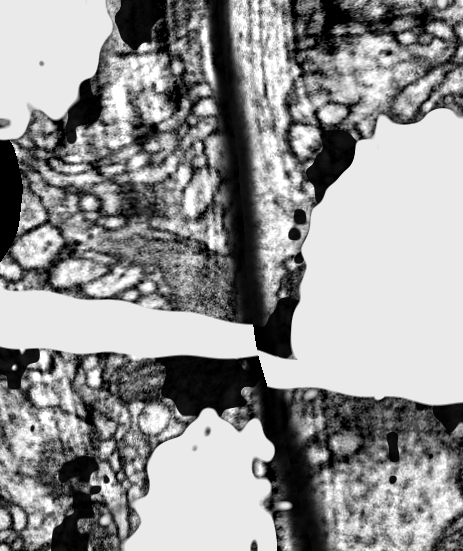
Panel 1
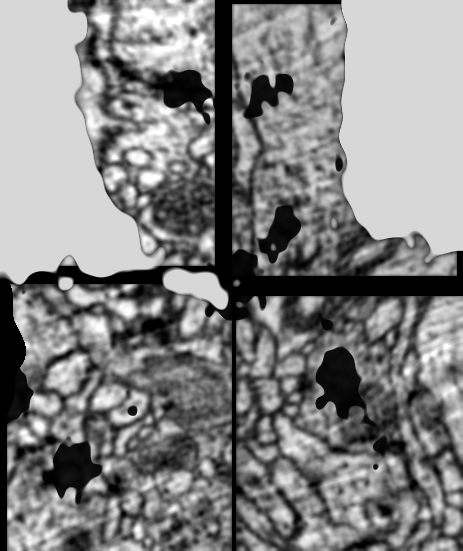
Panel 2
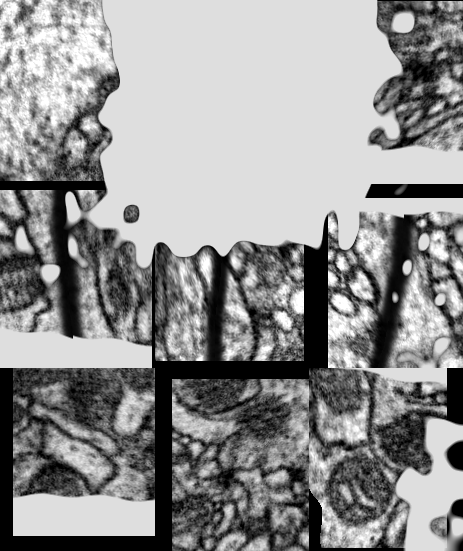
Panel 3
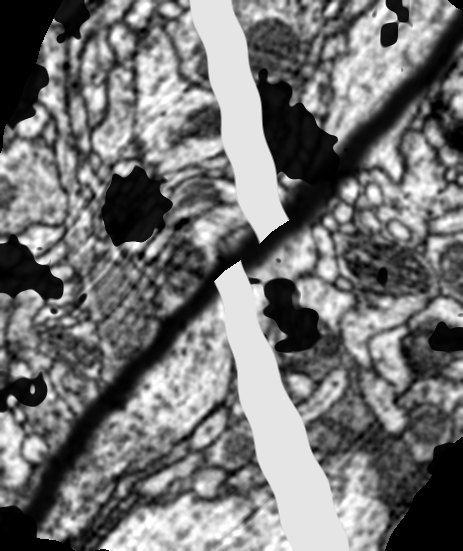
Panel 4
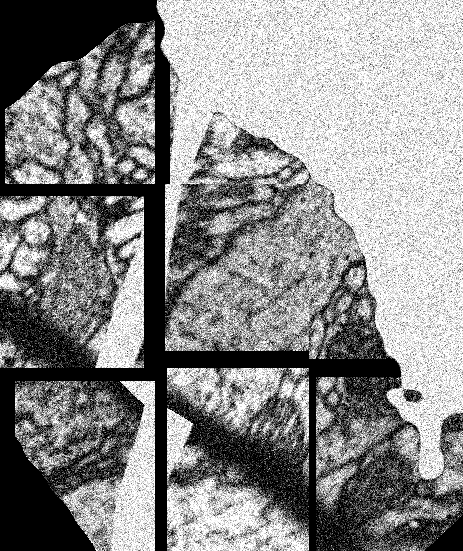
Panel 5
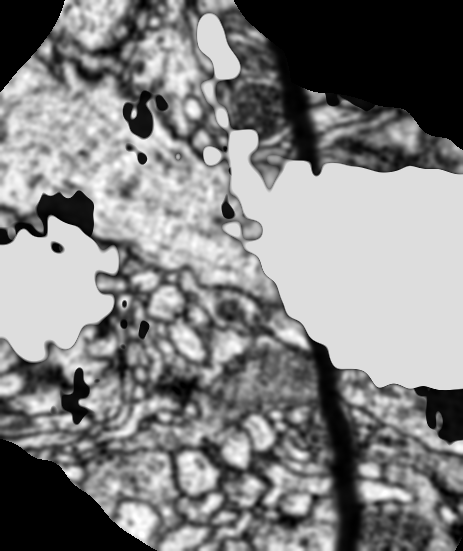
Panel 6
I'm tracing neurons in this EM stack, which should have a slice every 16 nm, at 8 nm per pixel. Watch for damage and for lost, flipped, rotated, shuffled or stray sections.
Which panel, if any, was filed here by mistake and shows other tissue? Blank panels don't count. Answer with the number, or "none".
none

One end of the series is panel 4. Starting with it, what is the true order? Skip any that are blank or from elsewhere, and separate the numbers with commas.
4, 5, 2, 3, 6, 1

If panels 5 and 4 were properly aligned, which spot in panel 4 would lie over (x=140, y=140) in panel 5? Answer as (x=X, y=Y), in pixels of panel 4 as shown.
(x=118, y=158)

